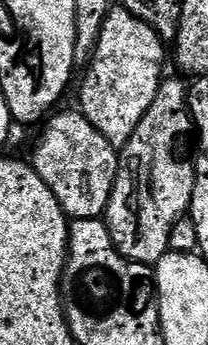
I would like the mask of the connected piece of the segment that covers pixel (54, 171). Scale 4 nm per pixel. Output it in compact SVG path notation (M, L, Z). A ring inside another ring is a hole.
M79 110L55 115L43 124L44 132L30 156L32 168L42 181L46 181L46 185L50 185L50 193L58 197L69 220L101 218L107 212L116 184L116 170L120 168L117 148L112 147L98 129L94 129Z

